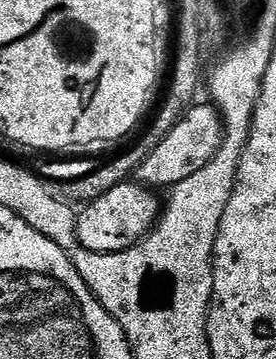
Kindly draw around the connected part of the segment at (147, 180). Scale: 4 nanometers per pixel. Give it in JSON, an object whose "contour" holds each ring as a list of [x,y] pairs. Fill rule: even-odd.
{"contour":[[[197,103],[186,112],[185,116],[177,122],[177,126],[169,132],[143,159],[143,163],[136,171],[135,177],[140,184],[146,187],[158,187],[166,185],[172,187],[183,183],[183,179],[191,179],[195,171],[207,167],[211,159],[217,153],[217,148],[221,146],[223,136],[222,117],[212,104],[201,105]]]}

